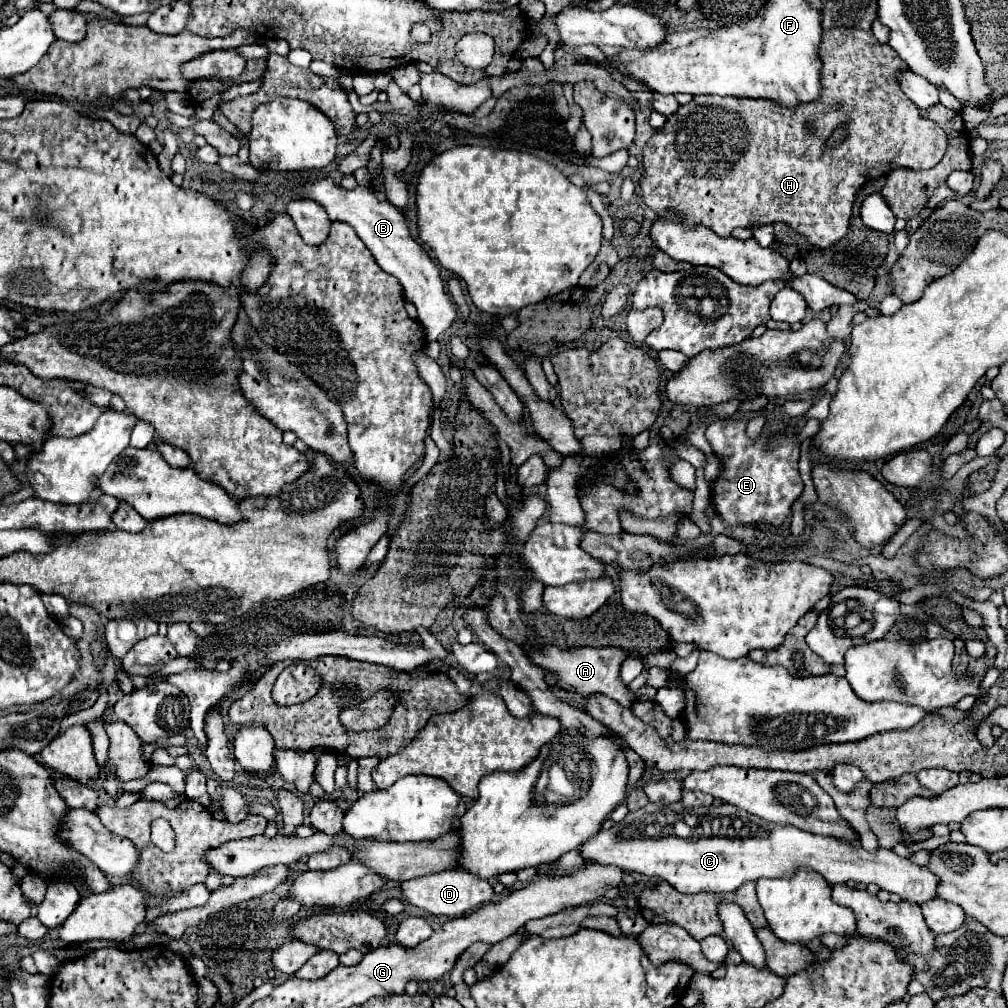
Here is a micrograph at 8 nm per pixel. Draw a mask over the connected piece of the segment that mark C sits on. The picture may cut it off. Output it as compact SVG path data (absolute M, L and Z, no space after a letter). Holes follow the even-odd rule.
M646 804L636 812L628 812L628 816L622 822L612 824L612 828L600 830L596 838L580 848L580 856L586 862L662 878L682 894L734 892L744 882L794 876L800 868L814 870L828 884L844 884L848 880L854 880L856 884L876 884L914 904L934 898L938 886L938 878L928 872L928 868L916 866L908 858L898 858L892 850L880 848L876 854L870 854L864 848L852 850L836 838L808 834L794 826L772 826L746 810L736 810L728 804L698 808ZM688 816L694 816L694 826L690 826L690 832L682 834L678 832L678 826L684 824Z

